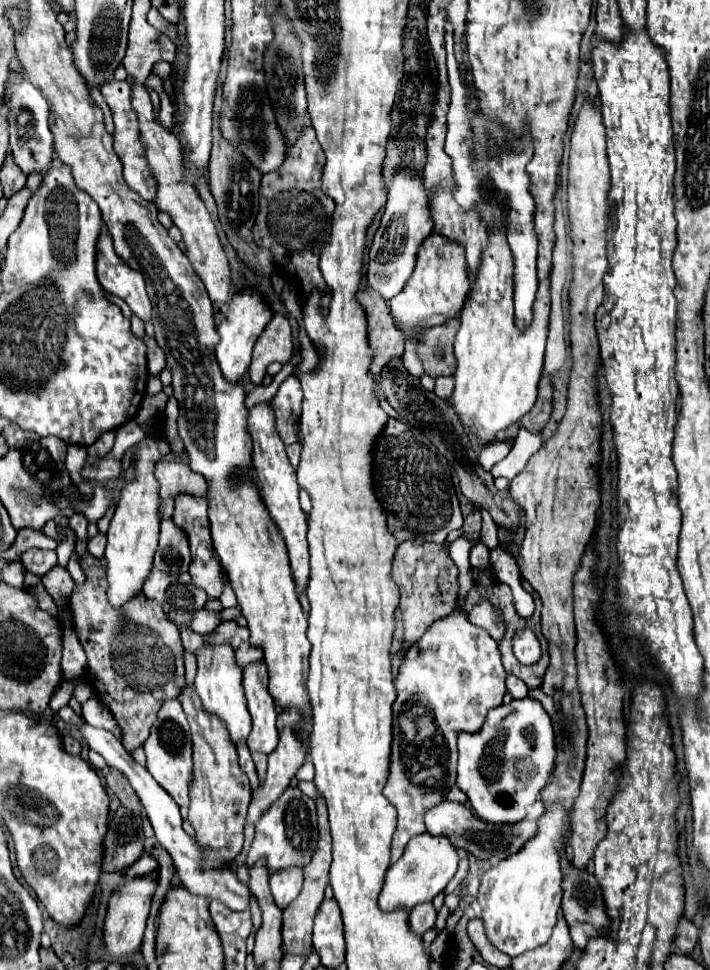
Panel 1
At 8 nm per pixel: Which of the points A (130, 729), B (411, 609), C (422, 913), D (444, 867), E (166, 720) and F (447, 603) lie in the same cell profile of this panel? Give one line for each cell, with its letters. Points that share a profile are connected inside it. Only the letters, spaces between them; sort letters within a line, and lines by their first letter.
A
B F
C
D
E

